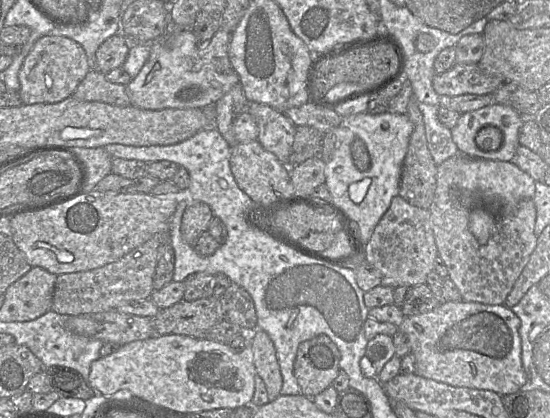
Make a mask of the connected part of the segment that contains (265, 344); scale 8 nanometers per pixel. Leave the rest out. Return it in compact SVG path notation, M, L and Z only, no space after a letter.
M257 330L252 342L252 351L256 373L263 380L271 402L281 395L283 379L274 344L265 331Z

